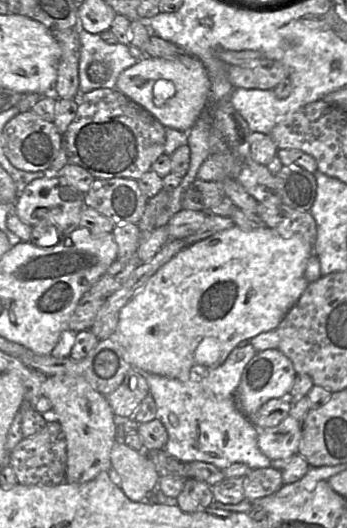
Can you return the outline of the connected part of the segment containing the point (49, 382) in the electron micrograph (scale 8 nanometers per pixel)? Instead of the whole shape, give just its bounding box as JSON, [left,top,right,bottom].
[41,375,119,483]

